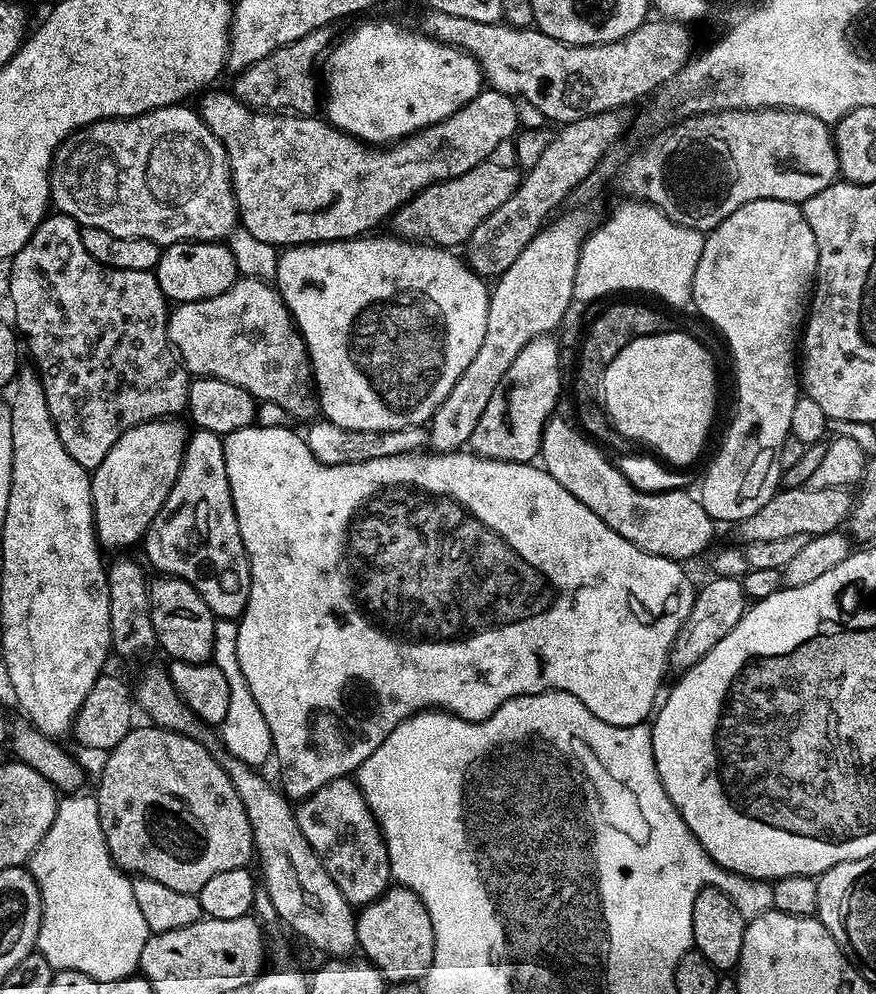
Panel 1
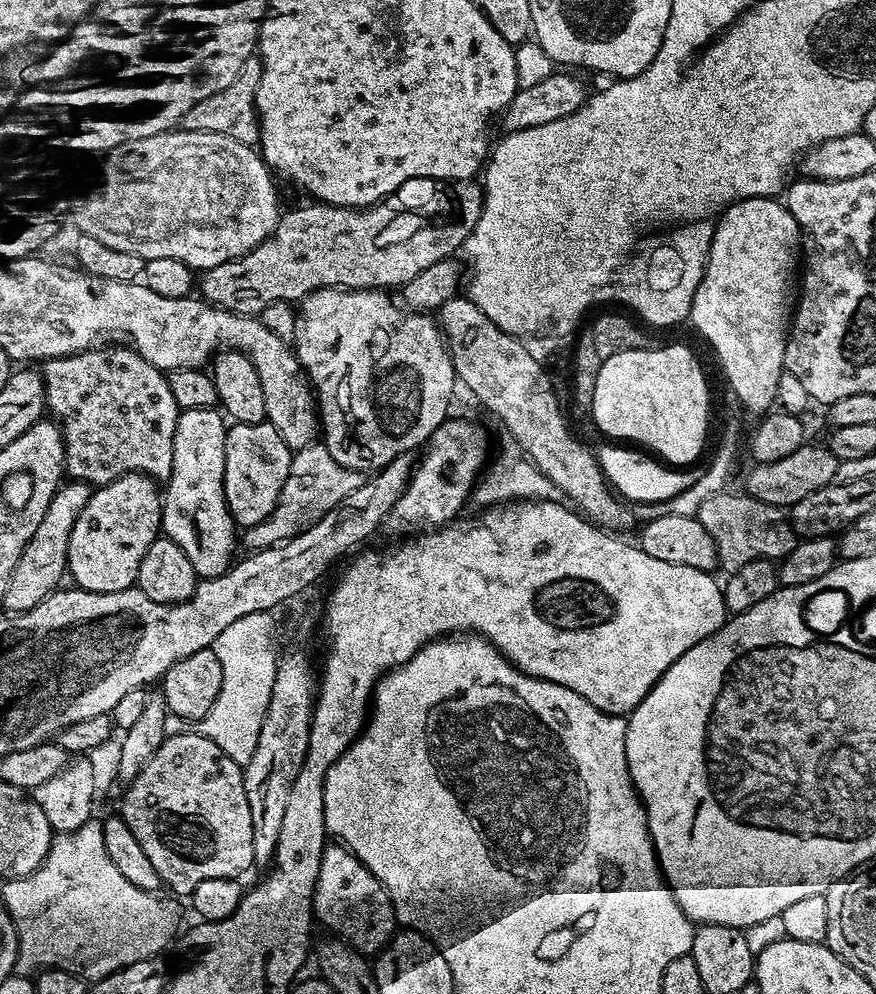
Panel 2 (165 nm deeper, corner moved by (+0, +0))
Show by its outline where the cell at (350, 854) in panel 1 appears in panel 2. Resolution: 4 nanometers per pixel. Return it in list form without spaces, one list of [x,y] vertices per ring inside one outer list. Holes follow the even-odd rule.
[[[340,842],[325,847],[318,866],[316,893],[312,895],[312,910],[317,921],[329,928],[329,933],[343,940],[349,948],[361,954],[376,954],[392,939],[398,928],[398,917],[392,909],[392,898],[375,874]]]

